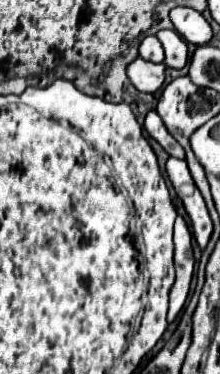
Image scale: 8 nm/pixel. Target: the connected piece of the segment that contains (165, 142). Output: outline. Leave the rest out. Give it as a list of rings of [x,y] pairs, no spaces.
[[[149,111],[149,113],[147,113],[147,117],[145,117],[145,129],[147,129],[147,133],[149,133],[171,157],[177,157],[177,159],[183,159],[183,157],[185,157],[181,145],[177,145],[177,141],[173,141],[173,137],[171,137],[169,131],[165,129],[161,117],[159,117],[155,111]]]

